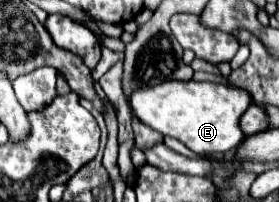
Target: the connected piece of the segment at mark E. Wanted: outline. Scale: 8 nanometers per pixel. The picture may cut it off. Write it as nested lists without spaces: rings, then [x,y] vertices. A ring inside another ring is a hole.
[[[164,81],[130,95],[130,107],[138,121],[154,131],[182,141],[198,155],[226,153],[234,149],[244,133],[238,127],[242,113],[250,105],[250,93],[210,81]]]

